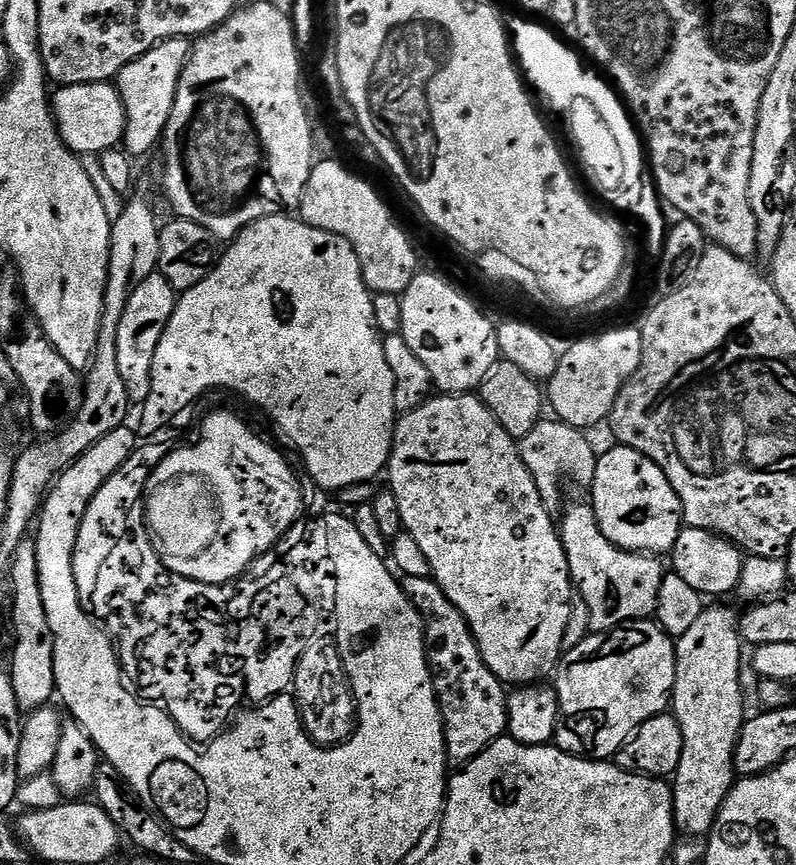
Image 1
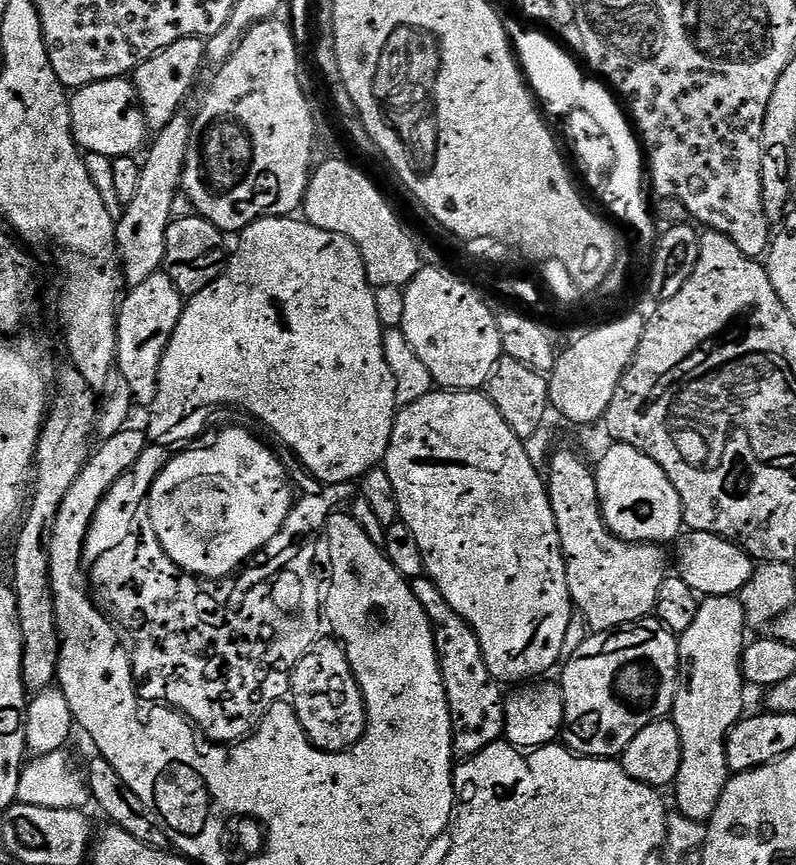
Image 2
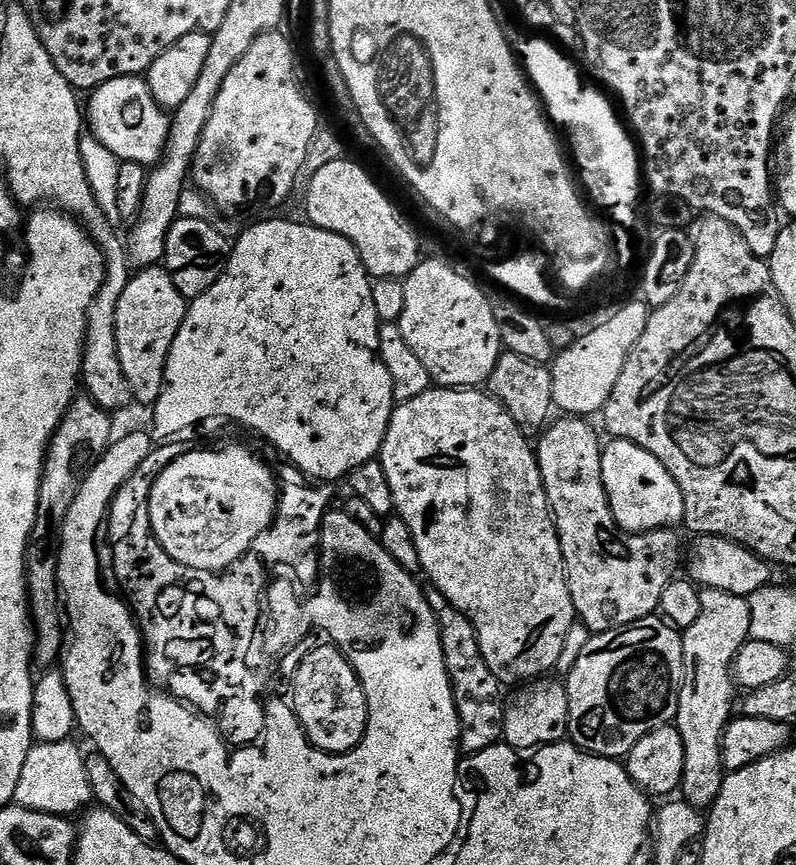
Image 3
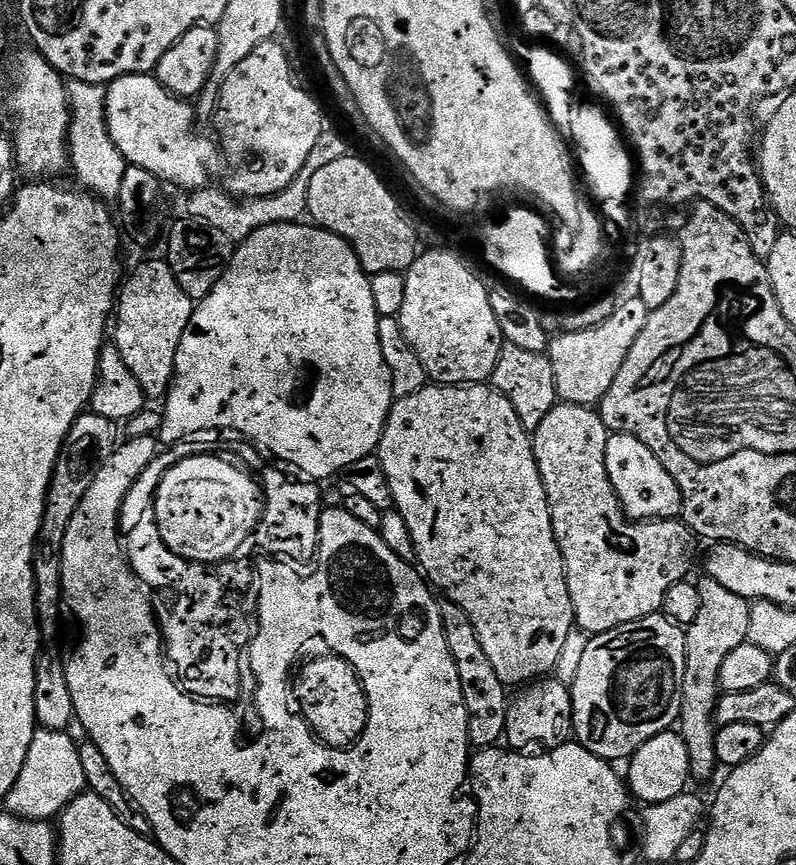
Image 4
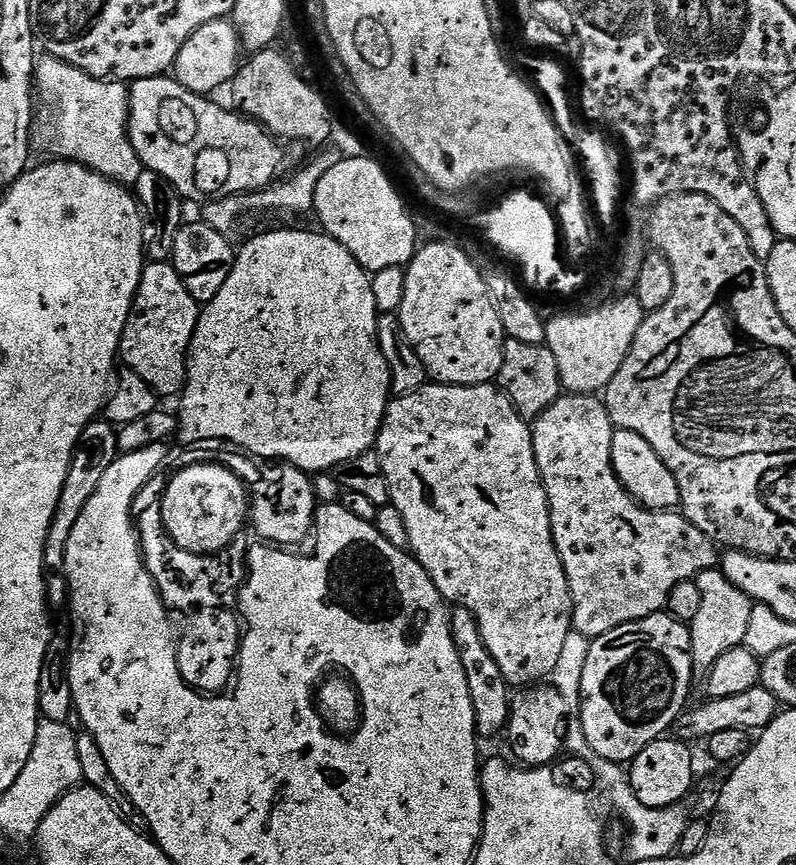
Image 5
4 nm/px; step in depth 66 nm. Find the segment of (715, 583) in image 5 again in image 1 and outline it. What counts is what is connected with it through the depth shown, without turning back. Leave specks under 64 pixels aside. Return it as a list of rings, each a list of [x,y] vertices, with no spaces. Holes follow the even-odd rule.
[[[724,604],[705,607],[702,614],[694,621],[694,626],[686,630],[675,641],[676,673],[672,691],[671,715],[675,716],[682,730],[682,758],[678,770],[671,777],[672,801],[676,831],[685,837],[707,837],[716,824],[722,810],[722,802],[730,794],[736,783],[736,763],[734,754],[738,746],[740,731],[746,719],[744,713],[744,688],[740,685],[740,648],[742,649],[742,624],[738,612]]]

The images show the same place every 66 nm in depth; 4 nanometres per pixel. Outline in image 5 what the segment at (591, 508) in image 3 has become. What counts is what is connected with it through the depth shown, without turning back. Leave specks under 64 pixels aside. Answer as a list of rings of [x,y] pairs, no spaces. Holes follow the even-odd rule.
[[[561,394],[545,412],[531,425],[532,445],[534,446],[534,458],[538,462],[540,476],[544,480],[544,489],[548,495],[548,509],[552,515],[552,537],[554,546],[562,558],[562,566],[566,570],[566,578],[572,595],[572,627],[583,636],[595,638],[614,630],[618,626],[626,626],[630,622],[638,622],[642,618],[650,618],[656,612],[665,611],[668,607],[670,590],[678,586],[678,582],[695,580],[703,572],[711,572],[721,563],[721,549],[716,541],[711,540],[698,526],[694,526],[679,511],[655,512],[649,508],[643,508],[635,498],[622,486],[622,482],[616,476],[612,465],[612,434],[613,426],[610,414],[606,410],[603,399],[599,395],[578,396],[575,394]]]

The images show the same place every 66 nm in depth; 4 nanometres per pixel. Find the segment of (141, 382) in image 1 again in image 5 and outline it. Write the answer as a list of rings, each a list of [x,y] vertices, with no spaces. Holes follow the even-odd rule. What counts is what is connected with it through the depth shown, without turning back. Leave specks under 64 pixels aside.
[[[171,262],[145,263],[142,280],[133,300],[132,313],[126,322],[126,330],[120,336],[118,356],[123,367],[127,371],[138,374],[138,378],[142,378],[142,382],[146,382],[146,386],[150,386],[156,392],[157,397],[173,396],[176,398],[183,393],[184,381],[188,378],[186,367],[188,347],[194,330],[198,326],[201,311],[201,305],[190,296]]]

